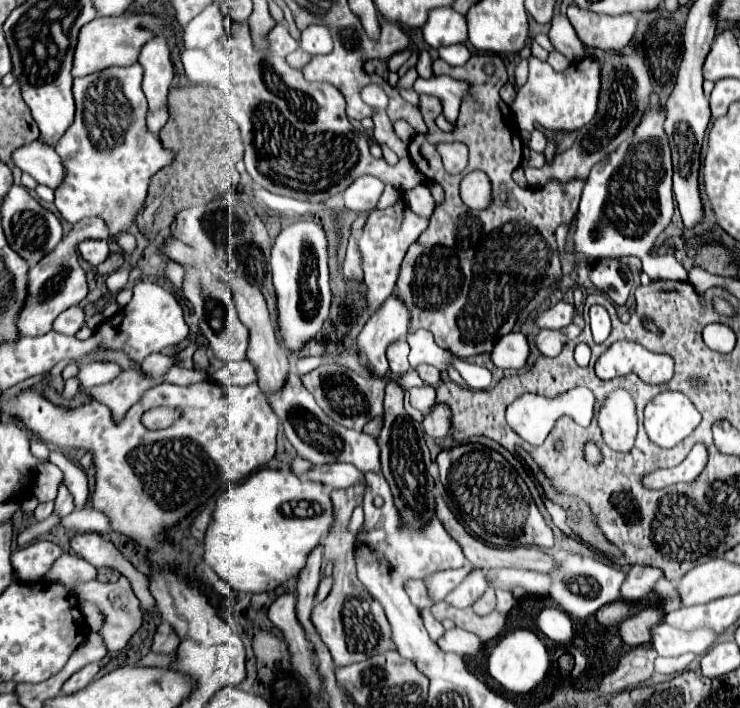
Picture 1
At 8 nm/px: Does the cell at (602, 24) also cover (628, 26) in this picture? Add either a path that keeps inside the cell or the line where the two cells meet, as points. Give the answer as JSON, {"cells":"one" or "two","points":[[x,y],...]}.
{"cells":"one","points":[[615,24]]}

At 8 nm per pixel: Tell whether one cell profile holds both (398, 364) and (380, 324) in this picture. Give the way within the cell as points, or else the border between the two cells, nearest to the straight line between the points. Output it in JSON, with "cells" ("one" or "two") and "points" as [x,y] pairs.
{"cells":"two","points":[[389,375],[390,369],[386,352],[393,343],[396,343],[399,339],[406,338]]}

